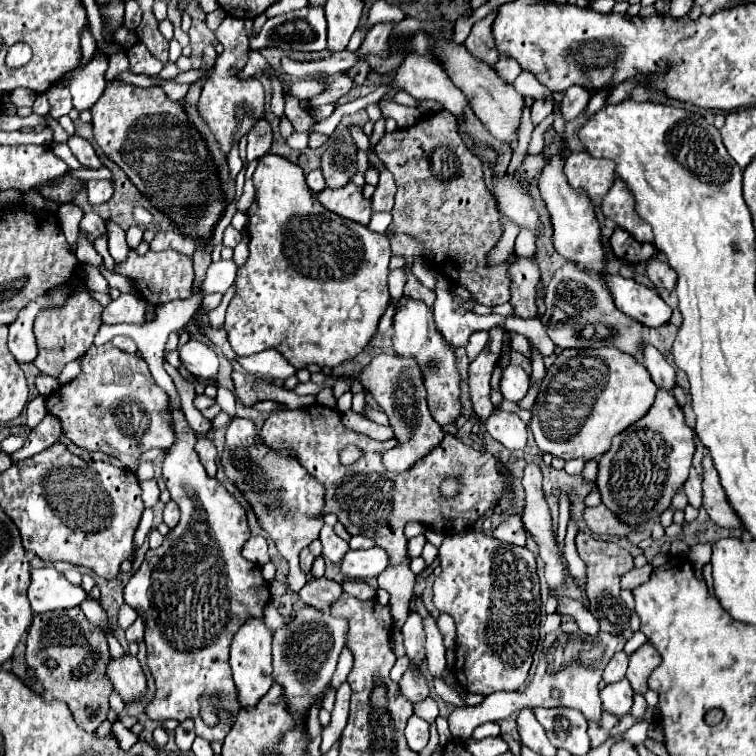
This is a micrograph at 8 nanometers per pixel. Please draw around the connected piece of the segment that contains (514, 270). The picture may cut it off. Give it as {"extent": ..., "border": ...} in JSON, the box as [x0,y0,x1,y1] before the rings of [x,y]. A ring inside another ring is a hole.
{"extent":[511,256,539,318],"border":[[[517,256],[515,266],[511,266],[511,300],[513,316],[533,318],[537,316],[537,284],[539,266],[535,260],[525,260]]]}

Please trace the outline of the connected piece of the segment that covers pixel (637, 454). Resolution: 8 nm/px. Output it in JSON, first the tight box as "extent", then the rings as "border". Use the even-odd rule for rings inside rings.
{"extent":[597,390,693,528],"border":[[[659,390],[649,414],[617,434],[609,452],[599,458],[597,488],[601,502],[631,528],[639,528],[653,518],[659,518],[671,508],[673,496],[689,478],[693,454],[693,432],[685,424],[683,410],[671,392]]]}

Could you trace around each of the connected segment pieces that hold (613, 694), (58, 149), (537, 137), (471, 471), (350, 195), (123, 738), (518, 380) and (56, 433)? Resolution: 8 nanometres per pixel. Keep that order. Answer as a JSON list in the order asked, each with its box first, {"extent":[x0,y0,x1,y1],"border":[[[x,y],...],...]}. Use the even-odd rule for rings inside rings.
[{"extent":[601,680,633,716],"border":[[[627,680],[607,684],[601,690],[601,700],[603,700],[603,710],[615,716],[625,716],[631,710],[633,704],[633,690]]]},{"extent":[51,142,83,169],"border":[[[55,142],[55,144],[51,144],[51,150],[53,150],[53,154],[55,156],[59,156],[69,169],[82,169],[83,166],[79,166],[79,162],[77,162],[77,158],[71,154],[71,150],[69,150],[69,146],[67,144],[61,144],[61,142]]]},{"extent":[528,113,554,155],"border":[[[551,113],[545,120],[543,120],[540,124],[538,124],[532,135],[532,139],[530,141],[530,145],[528,148],[528,154],[536,155],[541,153],[544,141],[543,141],[543,134],[547,130],[547,128],[552,125],[554,122],[554,113]]]},{"extent":[259,404,513,566],"border":[[[321,404],[299,410],[271,412],[259,436],[273,452],[293,452],[299,464],[325,486],[325,506],[321,514],[325,516],[333,512],[349,534],[373,538],[375,544],[389,554],[389,566],[405,562],[407,522],[419,522],[445,536],[459,534],[475,528],[477,520],[489,508],[499,504],[501,498],[513,494],[513,476],[507,466],[489,452],[479,452],[463,444],[453,434],[445,434],[441,446],[427,454],[423,462],[417,462],[407,474],[391,474],[381,462],[385,448],[393,448],[395,440],[377,442],[365,434],[351,432],[343,426],[337,410]],[[347,444],[355,444],[359,450],[363,450],[363,456],[357,462],[343,466],[339,454]],[[447,474],[463,474],[463,490],[459,492],[459,498],[439,498],[439,482]]]},{"extent":[317,182,373,224],"border":[[[351,182],[337,190],[325,188],[317,198],[327,210],[331,210],[343,218],[349,218],[359,224],[369,224],[369,220],[371,220],[371,214],[373,214],[371,198],[365,198],[363,190]]]},{"extent":[111,720,137,750],"border":[[[119,720],[113,722],[113,726],[111,726],[111,736],[119,742],[119,746],[121,746],[123,750],[129,750],[129,748],[137,742],[137,736],[131,734],[131,730],[127,730]]]},{"extent":[501,366,531,402],"border":[[[507,366],[501,376],[501,394],[505,400],[519,402],[529,390],[531,378],[521,366]]]},{"extent":[11,414,63,462],"border":[[[47,414],[47,416],[31,430],[29,438],[25,440],[25,446],[23,446],[21,450],[13,452],[11,458],[17,462],[17,460],[29,458],[29,456],[33,456],[33,454],[37,454],[37,452],[43,452],[45,448],[53,446],[53,444],[59,440],[61,434],[63,434],[63,430],[61,430],[59,418],[55,418],[53,414]]]}]

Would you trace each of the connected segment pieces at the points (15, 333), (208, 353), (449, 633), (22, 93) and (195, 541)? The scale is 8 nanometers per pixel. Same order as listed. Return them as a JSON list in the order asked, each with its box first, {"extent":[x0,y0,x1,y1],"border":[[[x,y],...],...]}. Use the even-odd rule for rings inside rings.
[{"extent":[9,286,69,364],"border":[[[59,286],[53,288],[51,292],[39,296],[37,300],[29,302],[23,310],[19,310],[15,322],[9,326],[9,352],[13,354],[13,358],[19,364],[25,362],[33,362],[37,356],[37,342],[35,342],[35,334],[33,334],[33,320],[37,316],[39,310],[47,308],[47,306],[61,306],[63,298],[67,298],[69,290],[67,286]]]},{"extent":[179,340,217,378],"border":[[[189,340],[183,348],[179,348],[179,356],[183,366],[197,378],[215,378],[217,376],[217,354],[215,350],[211,350],[207,344],[199,342],[199,340]]]},{"extent":[437,614,455,648],"border":[[[441,614],[437,618],[437,626],[445,638],[445,648],[453,648],[455,646],[455,624],[453,624],[453,618],[449,618],[447,614]]]},{"extent":[9,88,35,108],"border":[[[17,88],[17,90],[13,90],[9,95],[9,101],[17,108],[21,108],[21,106],[32,107],[35,98],[35,92],[25,90],[25,88]]]},{"extent":[125,410,271,742],"border":[[[173,410],[173,426],[177,432],[175,444],[167,450],[163,460],[163,480],[181,508],[179,524],[169,530],[163,544],[157,550],[149,550],[141,568],[131,576],[125,586],[125,602],[143,618],[145,622],[145,644],[147,644],[147,666],[155,678],[155,700],[147,706],[147,716],[153,720],[175,718],[179,722],[191,718],[195,720],[197,736],[209,742],[223,742],[227,736],[233,716],[239,706],[235,706],[235,684],[229,666],[229,646],[235,632],[251,618],[263,618],[265,606],[271,600],[269,584],[261,576],[261,568],[241,556],[243,544],[249,540],[249,524],[243,506],[235,496],[217,480],[209,478],[201,466],[193,446],[195,434],[187,426],[183,412]],[[209,696],[217,708],[217,726],[207,726],[199,714],[199,698]]]}]

